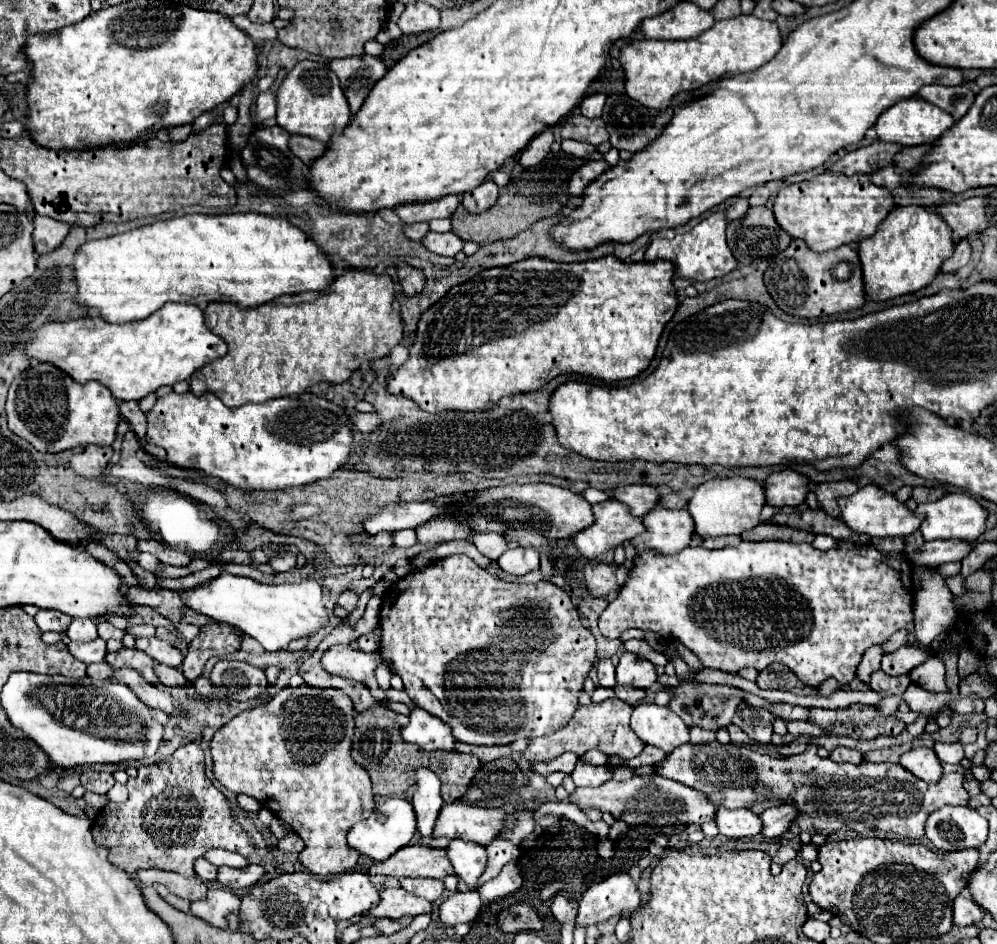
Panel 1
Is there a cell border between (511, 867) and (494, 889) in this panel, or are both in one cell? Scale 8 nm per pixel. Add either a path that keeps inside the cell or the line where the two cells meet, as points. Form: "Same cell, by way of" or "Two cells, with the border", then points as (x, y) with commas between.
Same cell, by way of (505, 879)

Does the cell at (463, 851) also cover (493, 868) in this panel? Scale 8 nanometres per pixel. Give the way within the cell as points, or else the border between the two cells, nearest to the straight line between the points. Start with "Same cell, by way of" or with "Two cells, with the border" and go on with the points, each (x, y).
Two cells, with the border (459, 877), (469, 887), (474, 887), (477, 884), (488, 863), (486, 847)

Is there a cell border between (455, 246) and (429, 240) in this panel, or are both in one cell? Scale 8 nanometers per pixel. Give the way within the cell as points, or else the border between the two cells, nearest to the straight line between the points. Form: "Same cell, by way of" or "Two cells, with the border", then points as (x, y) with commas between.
Same cell, by way of (448, 252)

